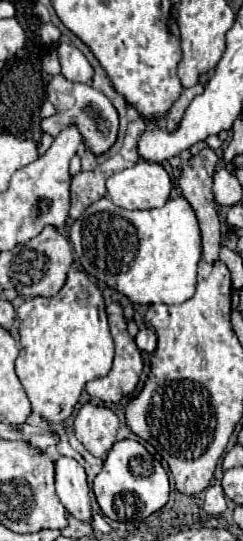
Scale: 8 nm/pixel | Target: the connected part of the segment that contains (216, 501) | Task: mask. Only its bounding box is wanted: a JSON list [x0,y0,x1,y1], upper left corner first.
[204,484,226,516]

